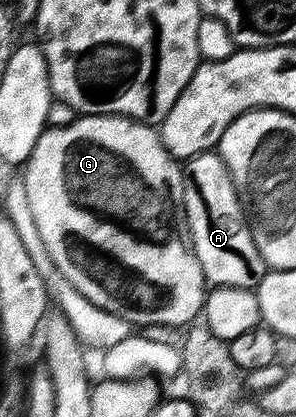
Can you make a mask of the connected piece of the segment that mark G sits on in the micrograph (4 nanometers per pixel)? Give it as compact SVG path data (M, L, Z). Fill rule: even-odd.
M82 115L74 117L71 123L63 127L47 126L42 136L36 141L30 158L24 164L21 172L24 189L27 191L28 207L32 211L32 218L39 229L40 237L51 254L56 268L76 287L80 294L94 303L101 310L124 318L131 325L137 323L163 323L166 327L185 328L199 318L203 310L208 284L204 273L200 269L200 261L190 243L190 230L182 213L182 181L183 168L179 160L168 153L162 144L162 136L149 123L140 123L137 119L127 119L124 115Z

